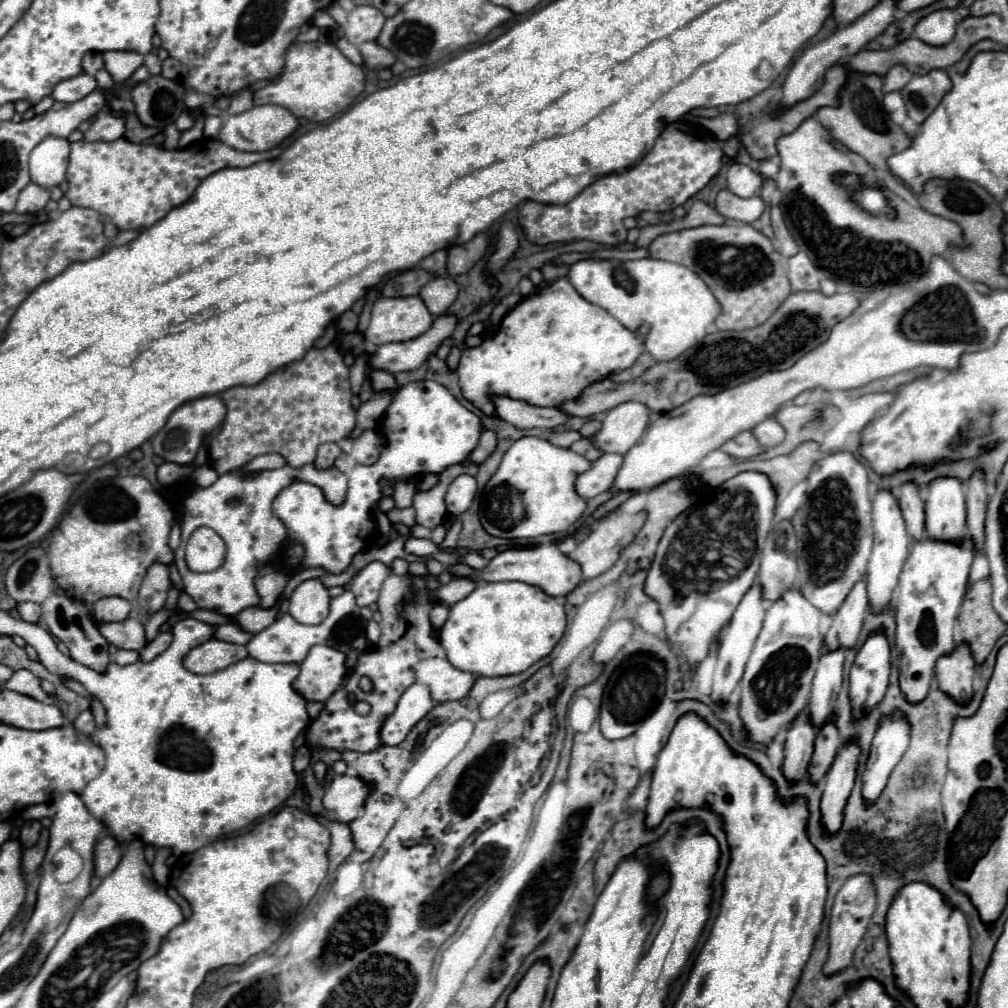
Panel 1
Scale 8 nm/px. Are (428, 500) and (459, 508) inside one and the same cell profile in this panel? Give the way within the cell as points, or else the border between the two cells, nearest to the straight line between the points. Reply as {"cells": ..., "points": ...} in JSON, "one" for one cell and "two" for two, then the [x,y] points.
{"cells":"two","points":[[448,516],[445,496],[448,487],[450,486],[450,483],[454,481],[454,479],[458,477],[458,475],[470,474],[475,476]]}

